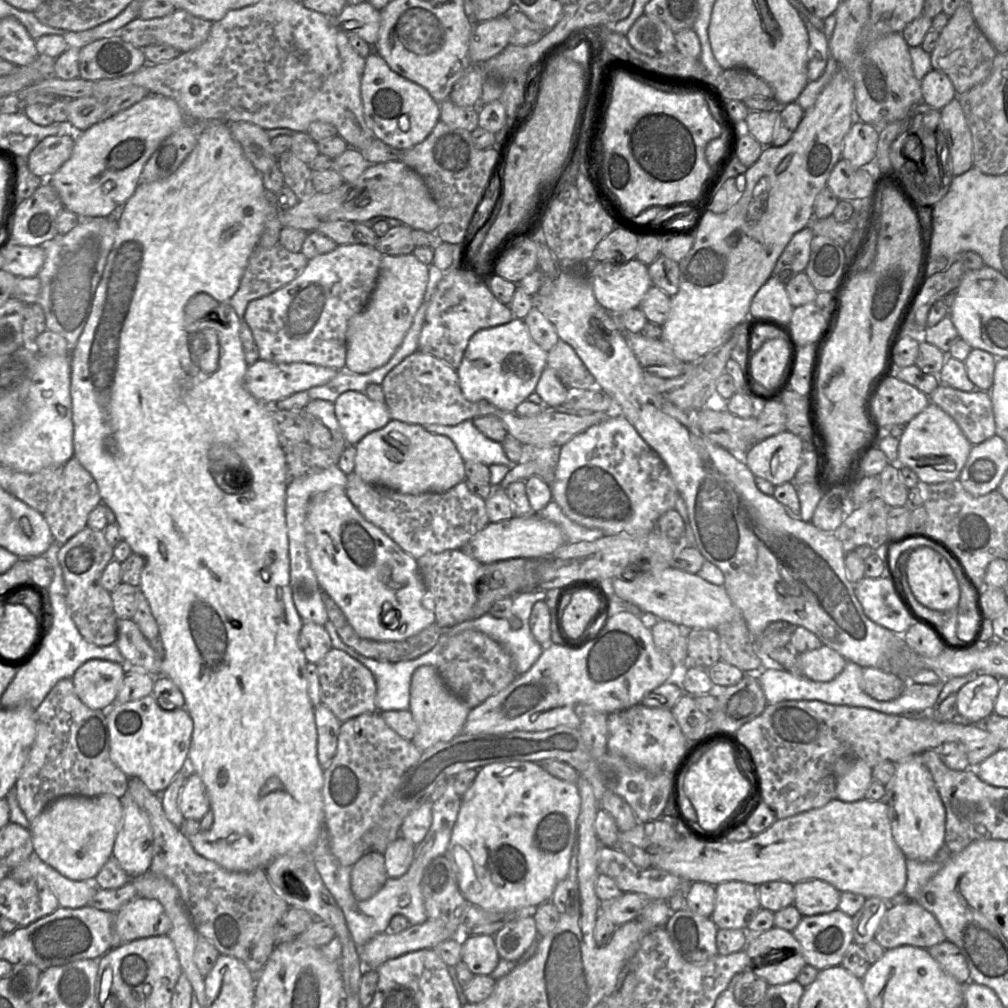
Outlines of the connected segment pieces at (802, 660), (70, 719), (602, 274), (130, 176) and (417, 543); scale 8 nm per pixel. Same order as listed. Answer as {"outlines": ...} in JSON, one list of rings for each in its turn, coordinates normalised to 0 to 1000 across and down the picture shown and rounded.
{"outlines":[[[[815,640],[792,649],[795,669],[807,676],[822,677],[838,663],[840,654],[825,643]]],[[[71,673],[60,675],[36,703],[36,731],[22,766],[15,778],[17,795],[31,816],[51,796],[63,790],[96,791],[126,788],[128,772],[109,752],[109,727],[106,712],[100,704],[83,699],[73,685]]],[[[632,257],[589,261],[584,280],[593,301],[608,313],[634,306],[648,283],[643,264]]],[[[148,92],[126,108],[77,133],[69,157],[44,181],[57,189],[63,206],[78,215],[115,211],[134,190],[142,166],[158,143],[189,121],[172,98]]],[[[349,468],[344,471],[342,487],[365,518],[378,525],[412,556],[424,549],[457,545],[486,518],[481,496],[468,490],[461,476],[440,489],[404,491],[382,482],[362,479]]]]}

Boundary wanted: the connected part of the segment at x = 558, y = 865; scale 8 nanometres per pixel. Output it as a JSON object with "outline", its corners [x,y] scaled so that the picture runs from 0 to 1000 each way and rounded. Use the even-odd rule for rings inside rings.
{"outline":[[[493,756],[476,762],[471,775],[458,790],[454,812],[448,824],[443,846],[441,847],[448,856],[455,882],[461,892],[468,898],[489,905],[515,903],[525,899],[535,899],[543,894],[547,894],[553,877],[563,871],[575,803],[576,790],[572,779],[550,771],[533,756]]]}

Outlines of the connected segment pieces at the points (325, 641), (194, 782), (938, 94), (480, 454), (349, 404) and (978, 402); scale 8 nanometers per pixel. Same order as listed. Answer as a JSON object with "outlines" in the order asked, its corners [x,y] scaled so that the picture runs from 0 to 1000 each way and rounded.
{"outlines":[[[[301,617],[296,632],[296,640],[305,657],[315,658],[328,645],[328,633],[321,621]]],[[[188,768],[179,787],[179,806],[185,813],[198,814],[208,803],[203,778],[195,768]]],[[[927,68],[916,77],[914,87],[916,101],[930,109],[934,109],[949,96],[949,91],[942,77]]],[[[468,417],[449,423],[428,421],[420,424],[429,431],[447,436],[461,458],[470,457],[483,462],[496,460],[506,464],[510,461],[502,452],[498,440],[478,431]]],[[[343,388],[330,401],[336,423],[348,442],[388,417],[383,401],[367,397],[361,389]]],[[[933,381],[920,393],[923,399],[948,418],[964,441],[974,439],[989,431],[984,399],[979,389],[957,389]]]]}

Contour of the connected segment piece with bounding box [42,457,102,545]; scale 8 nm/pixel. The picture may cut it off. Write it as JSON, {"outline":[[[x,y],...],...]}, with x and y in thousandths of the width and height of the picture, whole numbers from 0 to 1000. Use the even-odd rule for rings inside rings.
{"outline":[[[74,454],[63,462],[62,476],[52,497],[42,509],[56,538],[63,541],[86,522],[89,508],[100,500],[97,482],[91,471]]]}

